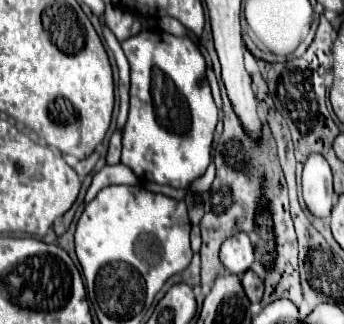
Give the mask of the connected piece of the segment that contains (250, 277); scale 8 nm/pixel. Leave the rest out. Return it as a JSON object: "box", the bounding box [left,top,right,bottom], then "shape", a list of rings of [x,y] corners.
{"box":[242,269,264,303],"shape":[[[250,269],[242,275],[242,287],[250,299],[250,303],[258,303],[262,299],[262,293],[264,293],[264,283],[262,279]]]}

